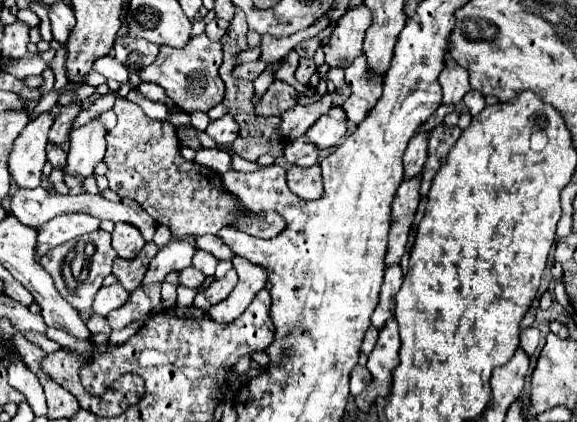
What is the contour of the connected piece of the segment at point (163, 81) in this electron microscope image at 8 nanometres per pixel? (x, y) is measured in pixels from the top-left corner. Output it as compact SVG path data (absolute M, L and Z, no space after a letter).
M199 35L199 37L191 37L183 49L161 47L155 63L145 67L143 73L139 73L139 77L141 81L161 85L167 97L187 113L209 111L211 107L221 103L225 95L225 83L219 77L221 63L223 63L221 43L211 41L207 35Z

